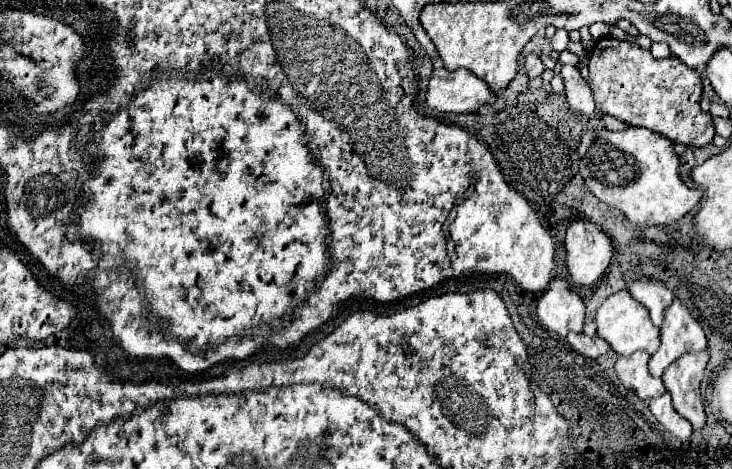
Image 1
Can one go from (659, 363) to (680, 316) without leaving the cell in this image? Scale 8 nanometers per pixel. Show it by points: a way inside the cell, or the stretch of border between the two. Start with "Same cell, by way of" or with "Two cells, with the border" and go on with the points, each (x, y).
Same cell, by way of (668, 360)

